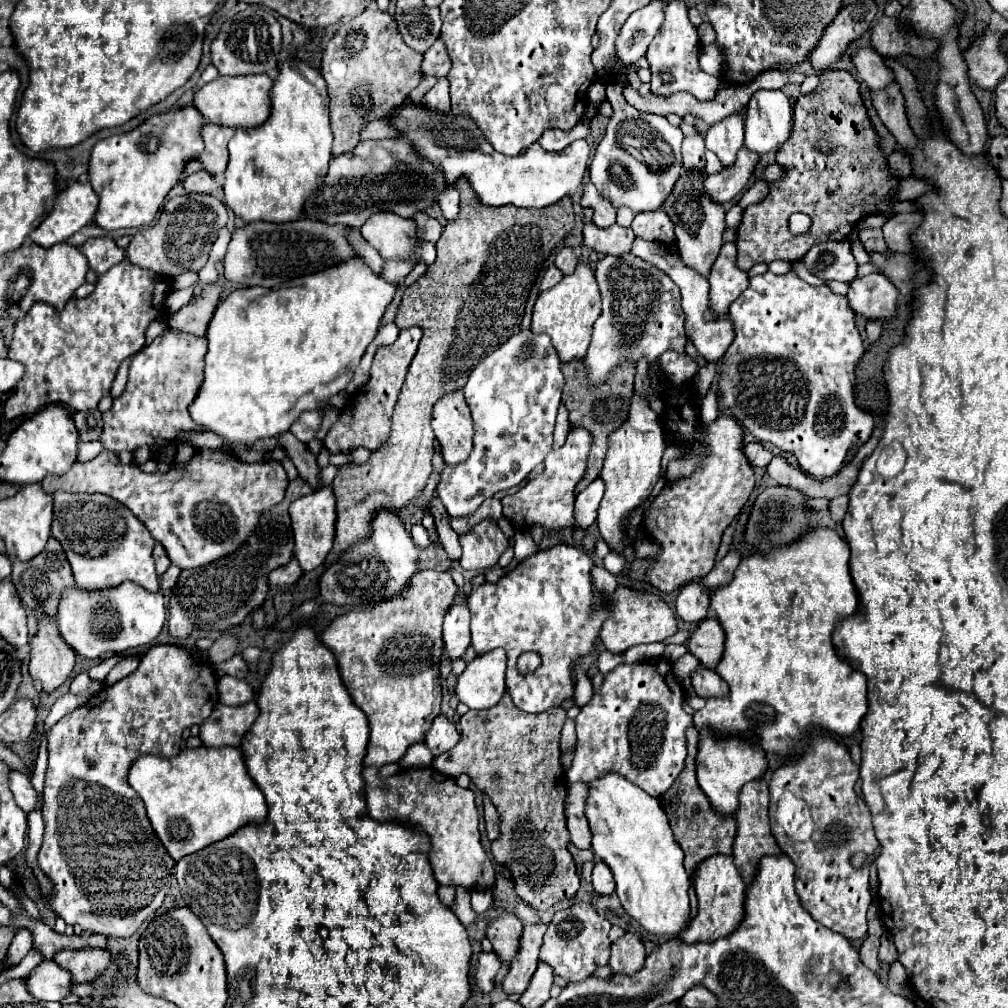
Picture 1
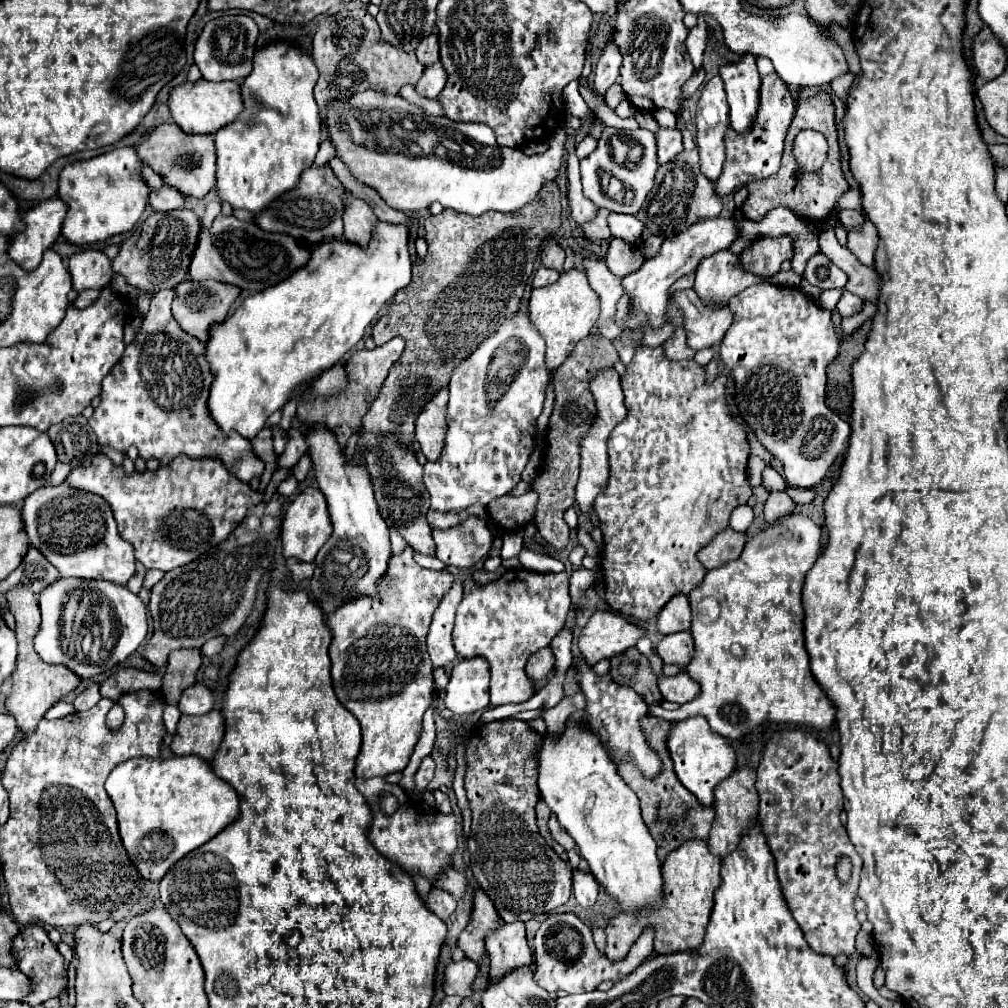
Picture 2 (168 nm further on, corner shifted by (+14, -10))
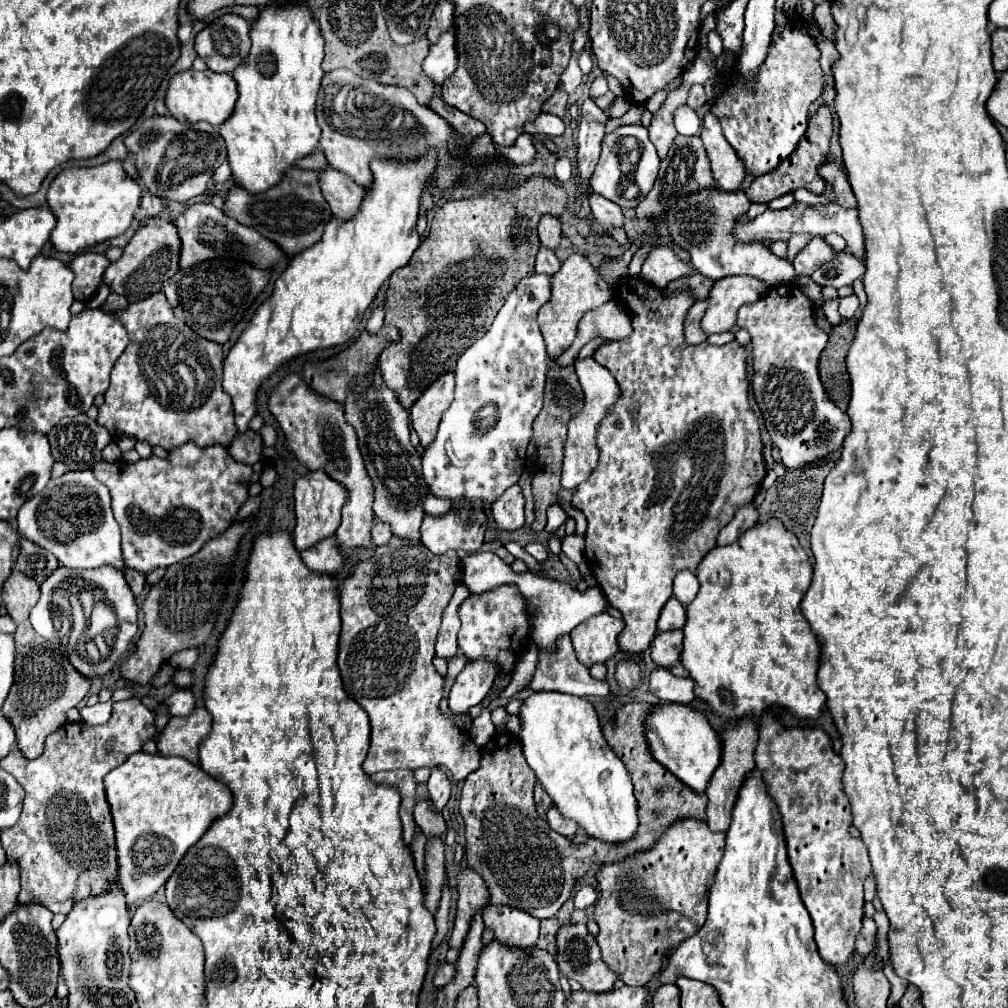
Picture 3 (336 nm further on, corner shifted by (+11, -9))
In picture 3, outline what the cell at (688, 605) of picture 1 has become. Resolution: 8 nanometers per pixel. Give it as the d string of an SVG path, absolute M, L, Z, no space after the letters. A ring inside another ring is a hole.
M671 597L665 603L665 609L661 611L661 617L657 621L659 631L671 631L671 629L681 629L685 625L685 607Z

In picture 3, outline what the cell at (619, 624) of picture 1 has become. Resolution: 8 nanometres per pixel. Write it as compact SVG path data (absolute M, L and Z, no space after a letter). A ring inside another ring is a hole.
M609 613L593 615L585 623L577 625L571 631L577 659L587 667L593 663L605 663L619 651L617 637L623 627L623 619L615 619Z

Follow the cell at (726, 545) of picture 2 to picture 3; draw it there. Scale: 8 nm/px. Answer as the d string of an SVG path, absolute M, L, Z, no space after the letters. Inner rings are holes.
M749 503L745 507L739 507L737 513L735 513L735 517L725 525L725 529L721 529L721 533L717 537L717 545L733 543L739 537L739 533L743 529L753 527L757 523L757 519L759 519L759 513L757 513L757 509L755 509L753 503Z

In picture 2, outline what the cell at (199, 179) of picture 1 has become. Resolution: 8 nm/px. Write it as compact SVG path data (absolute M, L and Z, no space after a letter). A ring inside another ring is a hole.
M162 186L160 190L150 192L150 206L158 212L168 212L168 210L182 208L184 200L186 200L186 196L174 186Z

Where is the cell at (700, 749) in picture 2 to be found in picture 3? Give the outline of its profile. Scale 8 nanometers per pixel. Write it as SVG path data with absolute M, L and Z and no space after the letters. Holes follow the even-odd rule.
M657 703L645 717L645 739L655 761L661 761L665 769L669 769L693 791L705 791L713 771L721 761L721 743L701 711L681 703Z

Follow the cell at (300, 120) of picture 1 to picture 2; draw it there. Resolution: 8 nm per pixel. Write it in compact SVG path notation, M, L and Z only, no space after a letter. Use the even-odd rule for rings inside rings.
M278 42L258 50L258 54L254 56L254 70L242 82L244 110L238 120L218 130L214 138L218 150L216 188L220 202L228 202L232 210L248 210L252 214L260 214L286 190L298 186L298 178L302 176L302 170L314 164L320 146L322 122L314 100L316 82L318 82L318 70L312 58L304 54L300 48Z

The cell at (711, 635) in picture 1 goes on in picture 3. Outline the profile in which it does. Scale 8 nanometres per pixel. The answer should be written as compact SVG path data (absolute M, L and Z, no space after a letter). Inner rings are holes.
M665 631L657 633L653 643L651 643L651 659L657 667L673 667L679 663L679 653L681 653L681 641L683 633L681 631Z

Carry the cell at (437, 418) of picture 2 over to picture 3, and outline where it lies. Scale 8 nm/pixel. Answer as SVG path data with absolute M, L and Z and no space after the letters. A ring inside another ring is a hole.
M445 373L433 385L429 385L409 409L413 429L417 431L423 447L427 447L433 441L441 415L453 401L453 387L455 387L453 373Z

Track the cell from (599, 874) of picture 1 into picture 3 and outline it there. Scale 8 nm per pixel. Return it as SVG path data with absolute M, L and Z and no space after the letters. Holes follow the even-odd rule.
M583 885L577 893L575 893L575 909L587 909L587 907L591 907L591 905L595 905L595 901L597 901L597 891L593 889L593 887L589 887L589 885Z

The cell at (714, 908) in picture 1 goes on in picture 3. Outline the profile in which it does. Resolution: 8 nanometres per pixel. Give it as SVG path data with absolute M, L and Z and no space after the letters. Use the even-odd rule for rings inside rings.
M683 817L663 831L649 851L639 851L617 863L601 865L597 871L599 901L595 905L595 921L599 925L597 945L605 965L621 977L625 985L641 987L653 981L661 969L663 957L685 939L693 937L707 919L707 895L713 885L717 865L723 857L725 833L715 833L705 821Z

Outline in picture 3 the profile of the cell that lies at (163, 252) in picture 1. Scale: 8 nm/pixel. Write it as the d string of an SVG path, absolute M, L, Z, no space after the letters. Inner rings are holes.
M151 219L145 227L139 227L131 237L119 261L111 263L105 271L103 283L111 289L111 293L123 295L129 303L143 301L145 297L157 293L165 279L173 277L179 271L179 237L177 229L167 219Z

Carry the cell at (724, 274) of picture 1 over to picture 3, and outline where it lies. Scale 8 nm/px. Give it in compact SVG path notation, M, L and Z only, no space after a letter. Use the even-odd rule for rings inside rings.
M709 187L699 189L685 197L687 205L675 205L667 211L665 223L671 241L675 239L693 239L685 247L691 257L691 265L709 279L721 279L729 275L751 275L767 285L787 285L795 277L795 269L787 259L775 257L767 245L761 241L749 241L743 243L737 237L733 237L733 227L739 221L741 215L747 213L749 205L745 193L739 191L723 191L721 187Z

